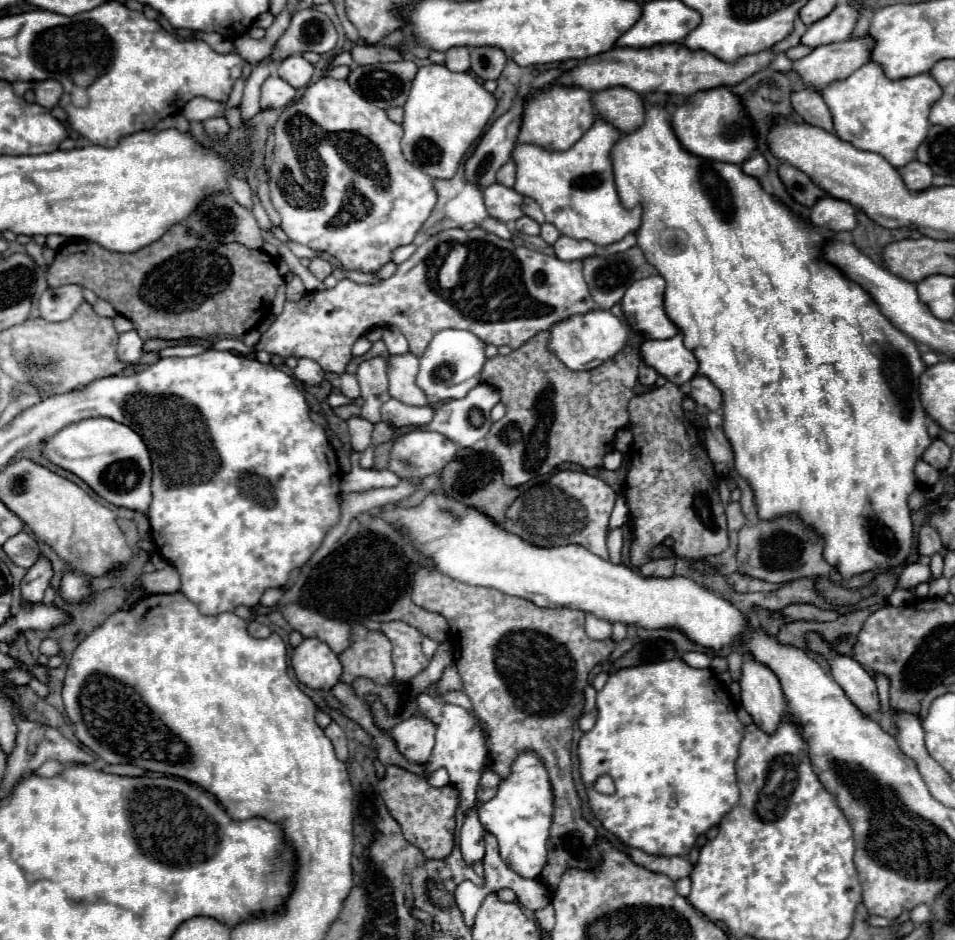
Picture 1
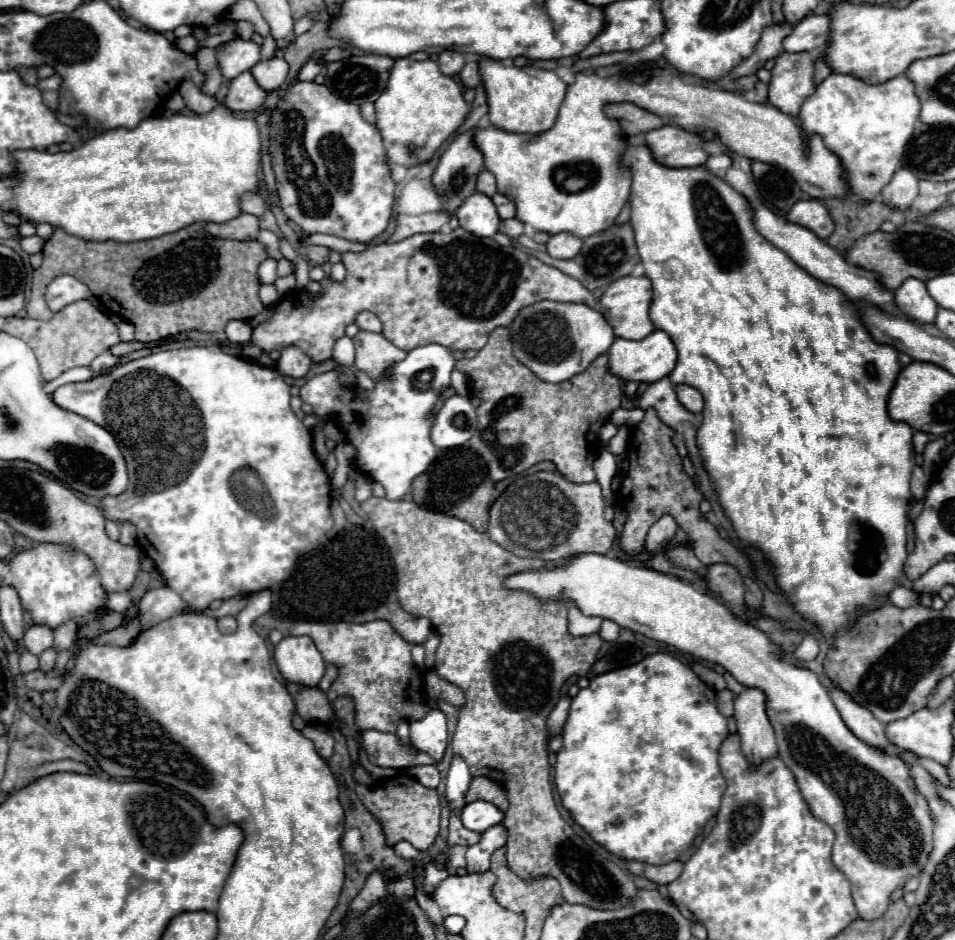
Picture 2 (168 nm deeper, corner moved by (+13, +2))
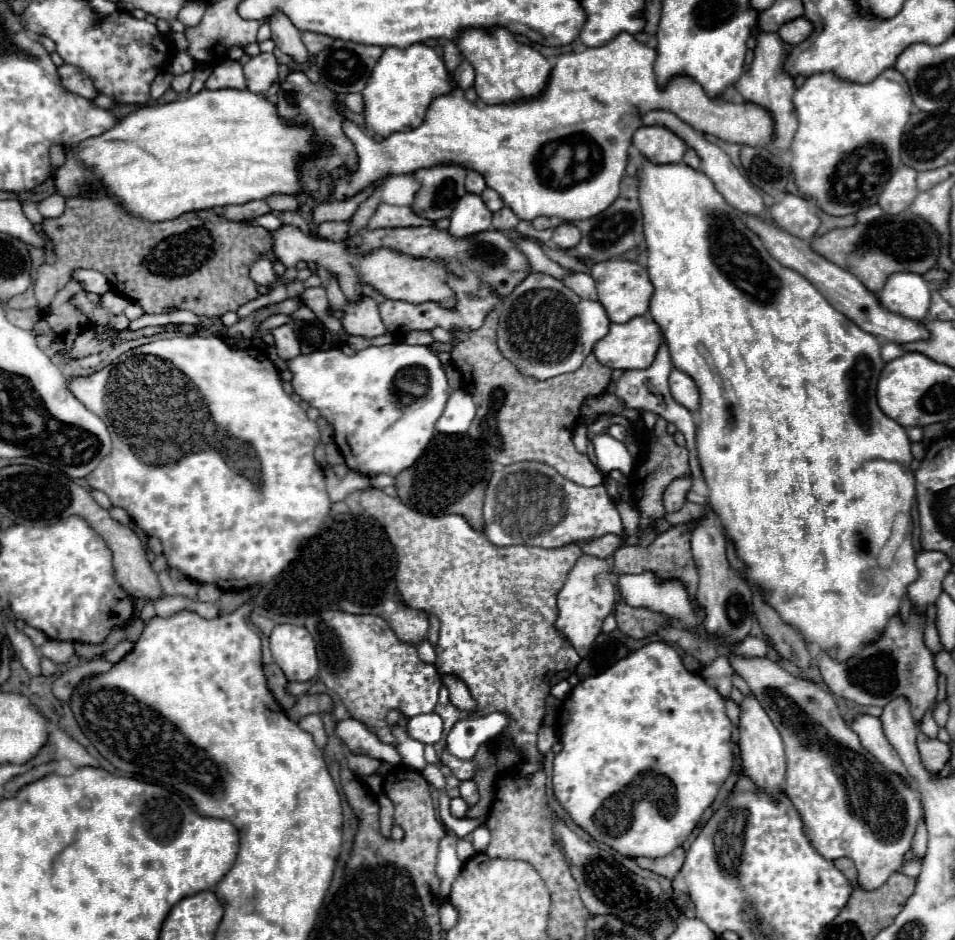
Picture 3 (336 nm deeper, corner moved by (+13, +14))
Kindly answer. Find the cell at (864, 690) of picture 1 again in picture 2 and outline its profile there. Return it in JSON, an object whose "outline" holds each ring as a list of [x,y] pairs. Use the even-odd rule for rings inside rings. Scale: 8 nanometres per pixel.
{"outline":[[[831,684],[829,694],[847,728],[869,746],[885,750],[887,746],[885,726],[865,706],[861,706],[859,702],[853,702],[853,698],[849,698],[849,694],[845,694],[845,690],[841,690],[837,684]]]}

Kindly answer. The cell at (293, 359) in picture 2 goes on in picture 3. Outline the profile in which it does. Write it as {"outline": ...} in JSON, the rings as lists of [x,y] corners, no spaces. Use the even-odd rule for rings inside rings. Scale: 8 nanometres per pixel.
{"outline":[[[283,324],[279,328],[273,328],[271,334],[275,338],[275,346],[277,346],[279,356],[283,360],[291,360],[291,358],[297,358],[301,354],[299,352],[299,338],[291,326]]]}

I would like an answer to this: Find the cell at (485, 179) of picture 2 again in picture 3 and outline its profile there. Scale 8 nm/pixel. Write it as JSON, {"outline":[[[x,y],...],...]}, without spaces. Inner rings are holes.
{"outline":[[[469,170],[467,178],[465,178],[465,190],[471,194],[481,194],[485,188],[487,188],[487,184],[485,184],[483,176],[475,170]]]}

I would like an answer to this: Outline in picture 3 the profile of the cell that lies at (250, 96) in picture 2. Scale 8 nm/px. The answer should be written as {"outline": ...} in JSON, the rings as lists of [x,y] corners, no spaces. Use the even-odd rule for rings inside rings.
{"outline":[[[225,60],[219,66],[215,66],[211,76],[205,82],[205,88],[209,88],[209,90],[217,90],[217,88],[243,90],[245,88],[245,76],[243,76],[241,64],[235,60]]]}

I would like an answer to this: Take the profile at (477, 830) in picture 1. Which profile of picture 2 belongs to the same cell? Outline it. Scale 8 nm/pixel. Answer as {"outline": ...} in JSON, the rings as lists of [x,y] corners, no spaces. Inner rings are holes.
{"outline":[[[455,756],[453,762],[451,762],[451,768],[449,768],[449,774],[447,774],[447,802],[449,802],[449,810],[455,812],[457,816],[461,816],[461,810],[465,808],[465,794],[469,790],[469,782],[471,782],[471,774],[469,774],[469,768],[465,764],[463,758]]]}

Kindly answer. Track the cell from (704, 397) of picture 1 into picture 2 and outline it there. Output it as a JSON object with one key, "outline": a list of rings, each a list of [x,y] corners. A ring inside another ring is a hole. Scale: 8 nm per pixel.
{"outline":[[[679,384],[679,386],[675,386],[675,392],[677,392],[679,402],[689,412],[701,412],[703,410],[703,396],[701,396],[701,392],[697,388],[687,386],[687,384]]]}

